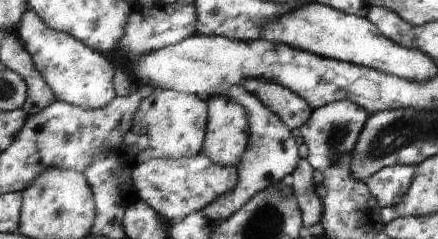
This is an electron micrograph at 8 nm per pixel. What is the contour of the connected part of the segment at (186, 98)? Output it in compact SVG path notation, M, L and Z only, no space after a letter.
M156 90L140 103L131 131L116 153L129 171L148 159L198 156L207 137L207 121L208 104L203 98L174 90Z

